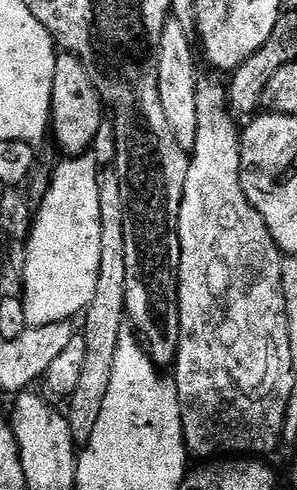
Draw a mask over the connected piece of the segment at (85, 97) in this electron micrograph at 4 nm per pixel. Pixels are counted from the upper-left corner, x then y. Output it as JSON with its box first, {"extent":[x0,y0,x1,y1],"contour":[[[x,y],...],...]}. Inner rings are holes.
{"extent":[50,52,106,159],"contour":[[[57,52],[54,63],[54,87],[52,88],[52,119],[50,133],[60,144],[60,149],[72,159],[80,159],[91,150],[98,131],[105,125],[106,106],[101,101],[94,83],[90,83],[90,75],[86,75],[86,67],[73,53]]]}

